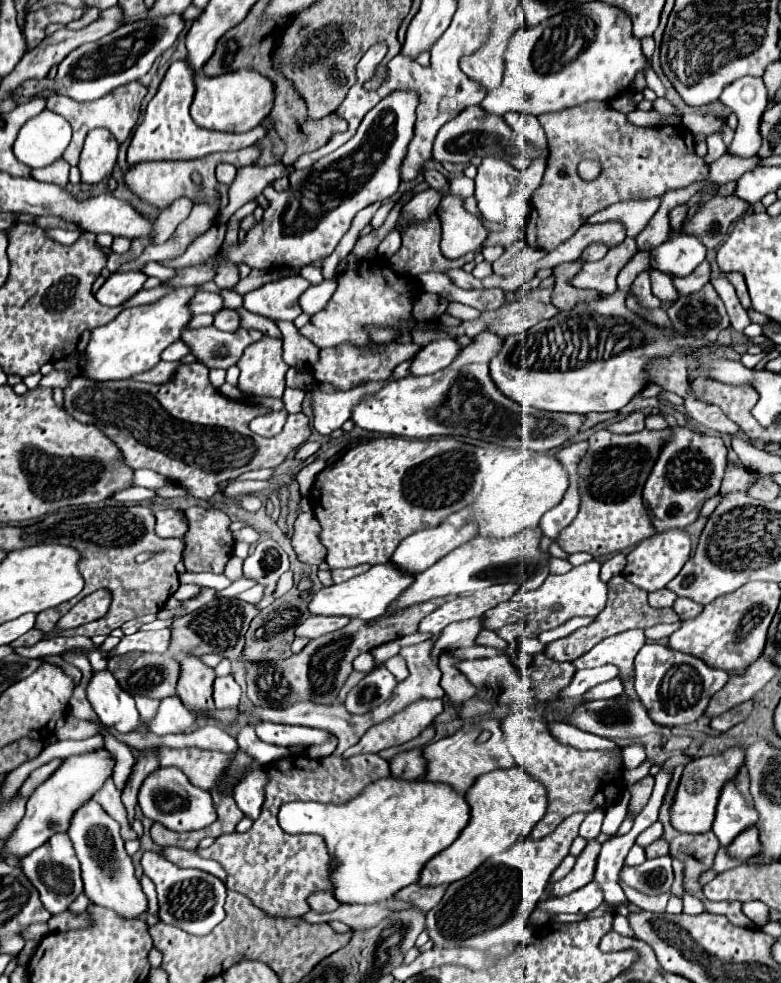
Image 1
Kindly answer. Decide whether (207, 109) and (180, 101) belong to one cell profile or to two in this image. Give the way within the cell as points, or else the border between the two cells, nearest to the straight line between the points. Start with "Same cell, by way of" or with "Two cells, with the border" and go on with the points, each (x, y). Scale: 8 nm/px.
Two cells, with the border (195, 74), (195, 95), (190, 107), (190, 115), (193, 119), (193, 122), (195, 122), (197, 126), (212, 131), (228, 133), (245, 133), (260, 125)

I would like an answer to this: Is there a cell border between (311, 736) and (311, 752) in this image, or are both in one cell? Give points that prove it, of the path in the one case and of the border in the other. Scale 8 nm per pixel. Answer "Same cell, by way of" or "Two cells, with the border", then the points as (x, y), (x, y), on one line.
Two cells, with the border (306, 749), (310, 746), (324, 744), (325, 742), (328, 742), (330, 739), (333, 739), (334, 737)

